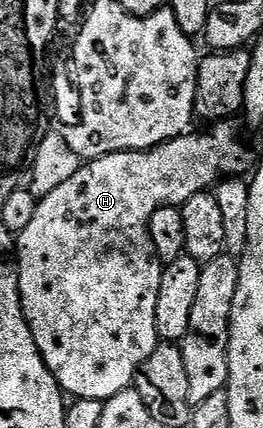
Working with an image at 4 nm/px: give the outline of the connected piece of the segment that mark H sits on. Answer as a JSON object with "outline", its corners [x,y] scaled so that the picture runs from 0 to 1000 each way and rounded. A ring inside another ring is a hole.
{"outline":[[[875,280],[837,283],[806,290],[791,311],[741,313],[741,306],[715,308],[688,320],[662,320],[658,327],[601,339],[570,353],[521,357],[418,357],[365,376],[331,376],[278,418],[232,428],[217,446],[186,446],[144,472],[137,500],[110,519],[110,530],[65,549],[65,591],[72,582],[72,610],[65,607],[65,636],[72,640],[72,678],[80,680],[80,708],[87,734],[110,755],[110,773],[125,773],[125,792],[141,801],[141,820],[163,832],[163,846],[186,857],[194,874],[209,879],[209,893],[247,916],[274,916],[304,932],[369,932],[399,939],[430,923],[502,907],[513,897],[513,879],[529,862],[582,829],[582,820],[612,801],[597,773],[597,689],[612,680],[612,652],[627,626],[608,610],[597,586],[582,577],[582,558],[567,549],[567,512],[582,512],[582,493],[597,493],[631,479],[688,484],[734,456],[783,451],[837,421],[840,409],[924,409],[939,395],[939,357],[924,350],[916,332],[894,322],[894,301],[878,294]]]}

